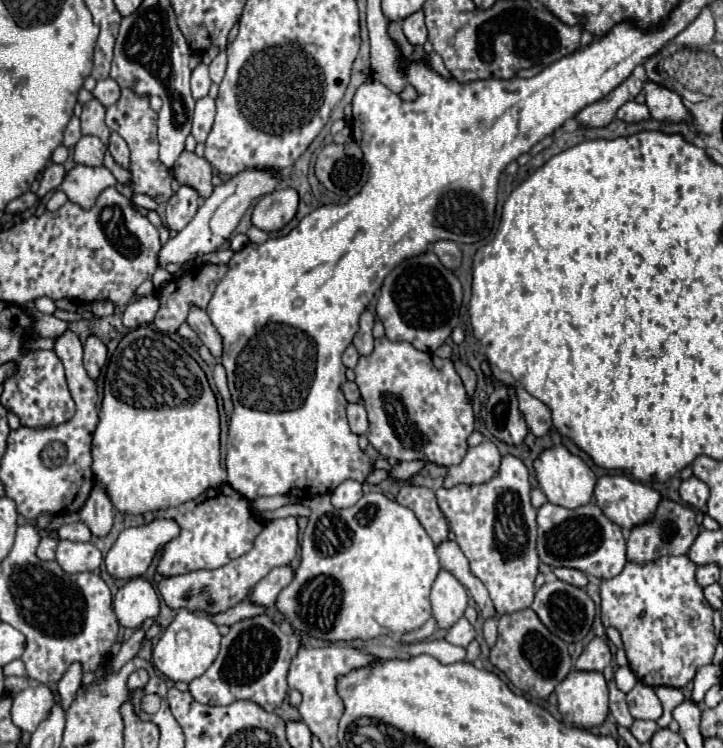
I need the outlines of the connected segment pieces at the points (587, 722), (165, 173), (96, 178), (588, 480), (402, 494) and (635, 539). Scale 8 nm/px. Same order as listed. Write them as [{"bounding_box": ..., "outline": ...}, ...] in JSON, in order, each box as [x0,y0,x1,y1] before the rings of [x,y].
[{"bounding_box":[556,671,608,727],"outline":[[[570,671],[556,687],[558,711],[574,727],[598,727],[608,717],[608,687],[598,671]]]},{"bounding_box":[106,89,172,203],"outline":[[[122,89],[120,99],[106,109],[106,125],[110,131],[124,137],[130,147],[130,173],[132,173],[132,189],[144,195],[150,195],[156,203],[166,203],[172,195],[170,183],[172,173],[164,163],[158,159],[157,139],[158,113],[152,111],[150,99],[144,95],[136,95],[132,89]]]},{"bounding_box":[60,165,133,209],"outline":[[[76,165],[70,173],[66,173],[64,183],[60,189],[68,195],[68,199],[82,209],[92,209],[92,203],[96,203],[98,195],[106,187],[115,186],[124,196],[132,197],[133,190],[127,186],[118,183],[114,175],[106,167],[84,167]]]},{"bounding_box":[534,445,596,509],"outline":[[[556,445],[552,449],[546,449],[536,461],[534,461],[536,477],[538,483],[548,497],[550,503],[556,503],[560,507],[572,509],[572,507],[582,507],[584,503],[590,503],[594,497],[594,485],[596,485],[596,475],[592,469],[576,455],[572,455],[564,445]]]},{"bounding_box":[396,487,450,547],"outline":[[[400,487],[400,491],[396,493],[396,501],[414,511],[416,519],[426,529],[426,533],[430,535],[430,539],[434,541],[436,547],[440,543],[448,541],[450,523],[448,523],[446,515],[440,511],[432,489],[426,489],[426,487]]]},{"bounding_box":[626,499,698,563],"outline":[[[662,499],[658,511],[656,511],[656,517],[654,521],[648,521],[640,527],[634,527],[628,535],[628,551],[626,551],[626,557],[628,561],[632,563],[650,563],[650,561],[656,561],[658,557],[662,555],[686,555],[690,545],[694,543],[694,539],[698,537],[698,525],[696,525],[696,517],[694,517],[694,511],[686,505],[680,505],[680,503],[674,503],[670,499]]]}]

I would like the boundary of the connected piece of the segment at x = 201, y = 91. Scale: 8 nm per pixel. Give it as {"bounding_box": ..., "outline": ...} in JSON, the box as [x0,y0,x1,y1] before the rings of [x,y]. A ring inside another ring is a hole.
{"bounding_box":[192,63,210,99],"outline":[[[200,63],[194,71],[192,71],[192,97],[194,99],[202,99],[208,95],[210,91],[210,77],[208,77],[208,67],[204,63]]]}

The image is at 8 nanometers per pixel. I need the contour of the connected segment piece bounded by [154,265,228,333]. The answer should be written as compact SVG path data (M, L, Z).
M198 265L182 277L174 277L158 293L160 311L156 313L154 325L164 333L176 333L178 325L186 321L192 303L206 309L216 283L220 283L226 271L226 265Z

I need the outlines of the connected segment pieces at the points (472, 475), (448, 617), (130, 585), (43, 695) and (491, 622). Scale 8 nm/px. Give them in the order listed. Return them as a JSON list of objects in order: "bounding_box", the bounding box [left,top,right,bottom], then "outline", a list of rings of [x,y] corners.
[{"bounding_box":[444,439,502,487],"outline":[[[484,439],[478,447],[472,447],[466,451],[464,459],[458,465],[448,467],[448,473],[444,477],[444,487],[454,487],[454,485],[480,485],[488,483],[500,469],[500,459],[502,455],[498,453],[498,447]]]},{"bounding_box":[430,569,468,629],"outline":[[[442,569],[432,585],[430,601],[438,629],[448,629],[464,615],[464,609],[468,607],[468,591],[450,571]]]},{"bounding_box":[114,577,160,629],"outline":[[[142,577],[130,579],[114,597],[114,611],[122,627],[140,629],[146,619],[156,619],[160,601],[156,591]]]},{"bounding_box":[12,685,54,731],"outline":[[[36,685],[14,695],[12,703],[12,721],[22,731],[36,731],[38,723],[48,719],[48,711],[52,711],[54,691],[48,685]]]},{"bounding_box":[484,617,498,647],"outline":[[[492,617],[492,619],[486,619],[484,623],[484,639],[488,643],[488,647],[494,647],[496,645],[496,625],[498,625],[498,617]]]}]

